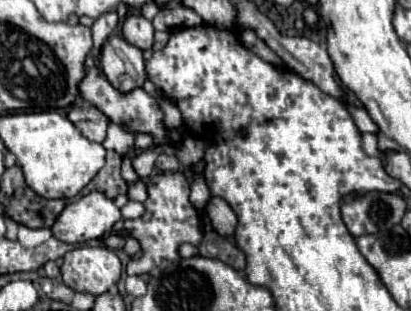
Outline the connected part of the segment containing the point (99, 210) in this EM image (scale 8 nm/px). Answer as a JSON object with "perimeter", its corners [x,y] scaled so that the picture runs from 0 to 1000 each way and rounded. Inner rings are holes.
{"perimeter":[[[221,614],[148,678],[124,749],[158,781],[202,781],[270,743],[290,704],[299,704],[290,666],[246,614]]]}

